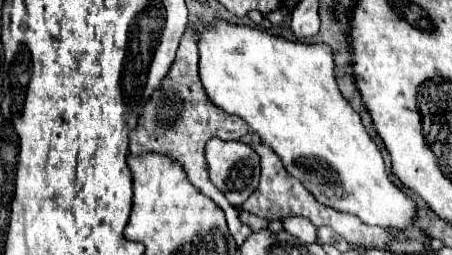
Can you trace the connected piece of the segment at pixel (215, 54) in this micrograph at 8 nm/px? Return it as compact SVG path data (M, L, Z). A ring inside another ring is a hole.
M213 19L207 27L197 29L197 47L199 75L209 101L221 111L247 121L251 131L281 157L287 173L299 179L319 203L357 215L367 225L381 225L399 233L405 233L413 225L415 203L387 177L379 147L365 131L359 115L339 93L329 45L297 43L249 25Z

